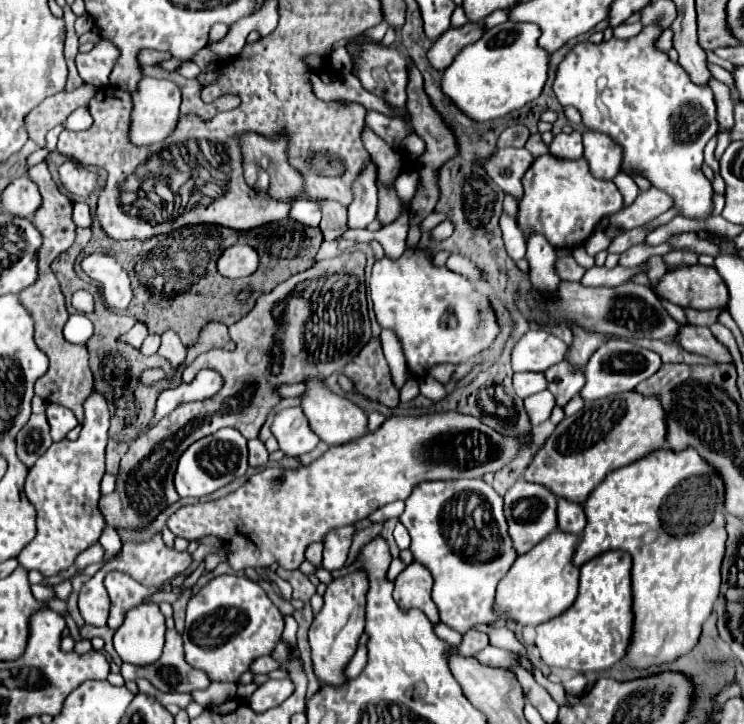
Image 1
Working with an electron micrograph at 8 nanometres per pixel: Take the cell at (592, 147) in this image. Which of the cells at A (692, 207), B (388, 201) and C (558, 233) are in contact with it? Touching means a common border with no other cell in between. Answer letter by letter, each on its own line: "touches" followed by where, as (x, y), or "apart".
A: touches (613, 140)
B: apart
C: touches (591, 171)

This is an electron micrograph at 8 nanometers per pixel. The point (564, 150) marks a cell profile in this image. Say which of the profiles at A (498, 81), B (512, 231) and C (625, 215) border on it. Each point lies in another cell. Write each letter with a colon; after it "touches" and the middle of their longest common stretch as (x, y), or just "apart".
A: apart
B: apart
C: apart

